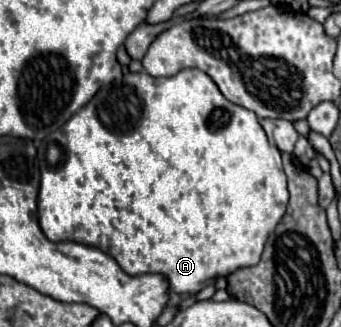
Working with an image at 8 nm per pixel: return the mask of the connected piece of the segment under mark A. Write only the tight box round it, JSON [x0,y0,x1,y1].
[38,69,288,293]

